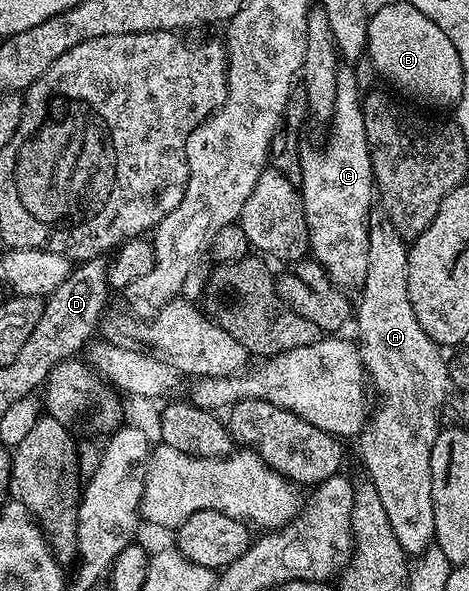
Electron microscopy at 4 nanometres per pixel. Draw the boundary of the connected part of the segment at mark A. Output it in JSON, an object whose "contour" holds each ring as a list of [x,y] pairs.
{"contour":[[[377,212],[370,217],[369,220],[369,236],[370,236],[370,252],[367,259],[367,276],[364,285],[359,289],[361,295],[361,303],[355,306],[355,322],[357,318],[357,334],[359,339],[359,349],[361,352],[361,362],[365,365],[368,385],[371,387],[372,393],[375,395],[375,409],[370,413],[369,421],[365,423],[365,429],[359,435],[359,443],[361,442],[361,462],[365,465],[368,481],[372,482],[375,492],[379,492],[379,500],[383,500],[383,509],[387,512],[387,520],[391,520],[391,532],[395,532],[395,536],[399,540],[399,544],[405,550],[406,555],[420,556],[434,545],[435,539],[435,508],[431,500],[431,448],[433,442],[438,436],[439,425],[437,426],[437,409],[445,402],[445,397],[451,391],[451,383],[449,380],[449,362],[444,358],[442,347],[431,340],[431,336],[427,336],[427,332],[423,332],[423,328],[417,319],[417,313],[411,308],[411,296],[407,296],[407,272],[409,271],[409,246],[406,239],[399,236],[396,228],[389,223],[384,213]]]}

